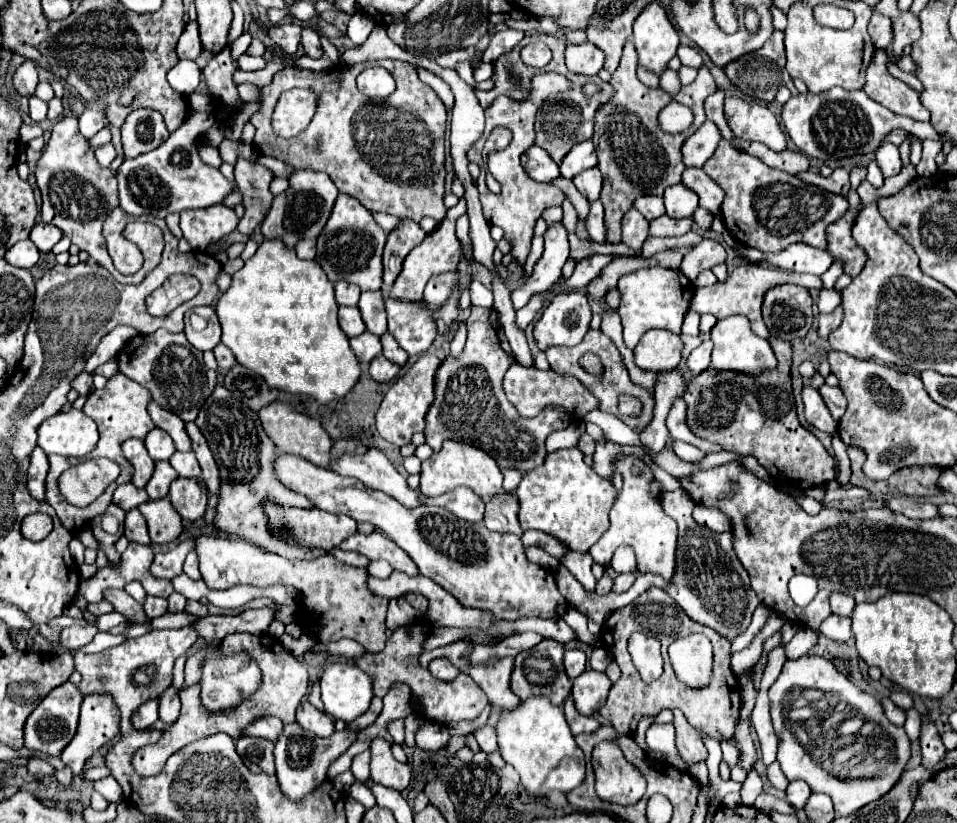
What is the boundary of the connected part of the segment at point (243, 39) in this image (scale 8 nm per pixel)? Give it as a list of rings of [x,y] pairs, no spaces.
[[[244,30],[242,34],[231,44],[231,55],[233,60],[238,62],[240,55],[246,52],[253,37],[248,30]]]

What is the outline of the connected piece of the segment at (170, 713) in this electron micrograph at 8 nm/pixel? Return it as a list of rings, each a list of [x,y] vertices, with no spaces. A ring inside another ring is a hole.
[[[168,687],[160,697],[158,697],[158,715],[160,721],[166,725],[172,725],[178,715],[180,715],[180,699],[178,699],[178,689]]]

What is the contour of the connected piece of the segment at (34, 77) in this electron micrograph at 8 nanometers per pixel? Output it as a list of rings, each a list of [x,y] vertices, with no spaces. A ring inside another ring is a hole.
[[[24,61],[16,75],[14,75],[14,87],[18,93],[26,95],[26,97],[32,97],[34,95],[34,89],[38,85],[38,73],[36,73],[36,67],[32,61]]]

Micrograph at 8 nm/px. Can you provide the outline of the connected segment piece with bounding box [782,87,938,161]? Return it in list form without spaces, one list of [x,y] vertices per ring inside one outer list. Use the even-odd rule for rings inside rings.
[[[834,87],[820,95],[806,93],[790,97],[782,109],[782,119],[798,151],[802,151],[806,157],[816,157],[820,161],[836,161],[852,155],[872,153],[886,141],[886,135],[892,129],[912,131],[922,141],[938,139],[938,133],[930,123],[900,117],[882,107],[880,103],[872,101],[864,91],[846,91],[842,87]]]

